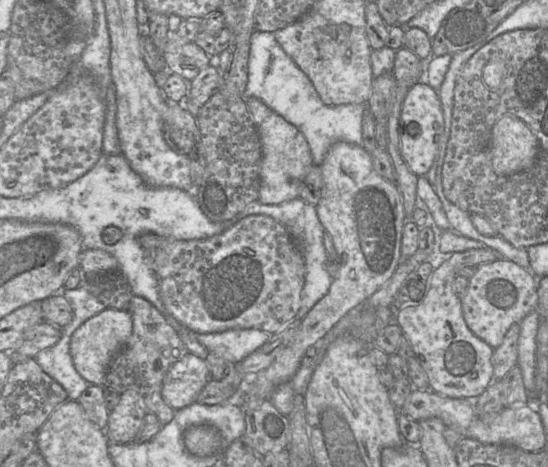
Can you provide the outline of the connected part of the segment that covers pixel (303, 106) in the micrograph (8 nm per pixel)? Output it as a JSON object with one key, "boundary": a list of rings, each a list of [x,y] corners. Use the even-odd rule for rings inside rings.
{"boundary":[[[254,31],[250,38],[248,81],[244,98],[262,100],[274,112],[296,126],[306,138],[315,165],[321,165],[329,148],[338,141],[362,145],[363,116],[366,105],[327,106],[309,77],[295,64],[276,41],[273,32]]]}

